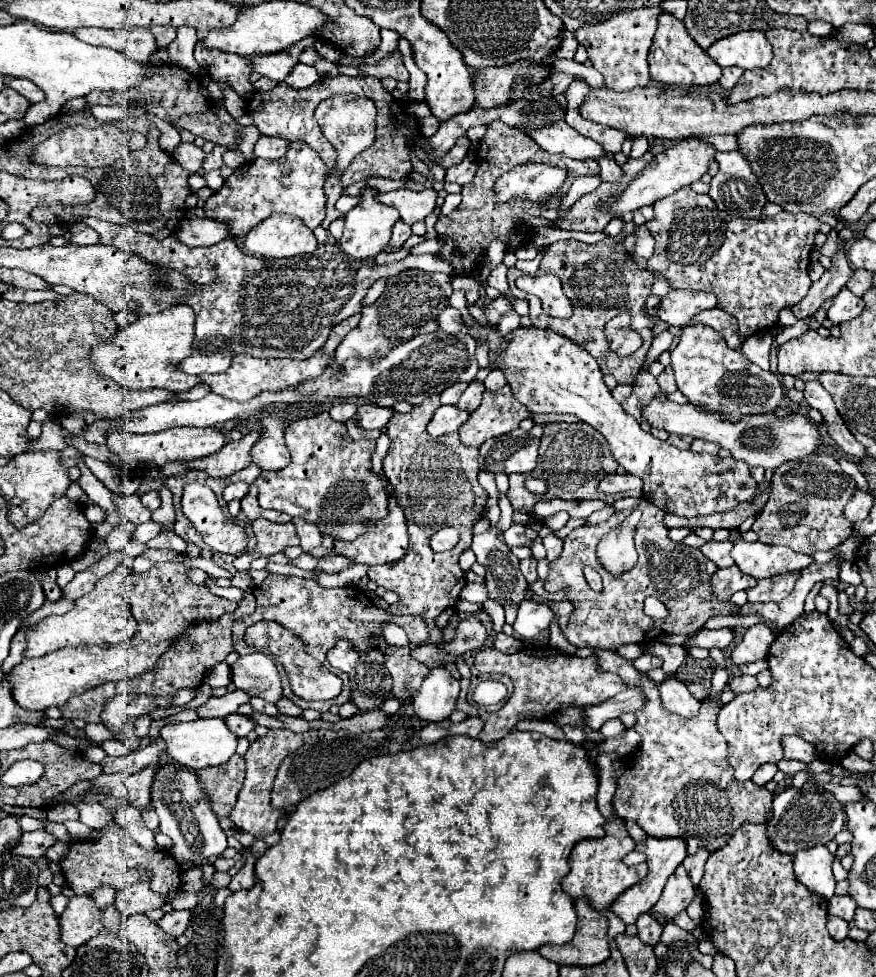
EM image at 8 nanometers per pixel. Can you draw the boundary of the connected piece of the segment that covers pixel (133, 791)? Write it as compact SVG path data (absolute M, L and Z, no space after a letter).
M153 764L151 768L143 770L141 774L137 772L135 776L127 776L125 786L129 788L129 800L135 806L149 806L151 802L151 784L153 784L153 776L155 776L155 768L157 764Z

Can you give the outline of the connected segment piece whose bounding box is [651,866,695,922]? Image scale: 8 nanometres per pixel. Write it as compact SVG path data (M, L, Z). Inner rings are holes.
M679 866L677 872L671 874L669 880L665 882L661 898L651 908L651 916L665 916L667 922L671 922L681 910L689 906L693 898L695 898L695 888L689 880L689 874L685 872L683 866Z

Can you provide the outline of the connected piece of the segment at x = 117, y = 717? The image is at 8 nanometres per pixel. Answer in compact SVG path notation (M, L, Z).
M117 696L111 698L103 710L101 722L111 728L117 740L125 742L129 750L135 750L141 738L135 736L135 720L155 710L155 698L151 696Z

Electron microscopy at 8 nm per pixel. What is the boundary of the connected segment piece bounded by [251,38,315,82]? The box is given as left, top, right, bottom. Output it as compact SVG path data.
M305 38L275 56L255 56L255 58L251 58L253 70L275 82L283 82L287 78L287 74L293 70L293 66L299 62L299 52L305 46L313 46L313 42L315 42L315 38Z

